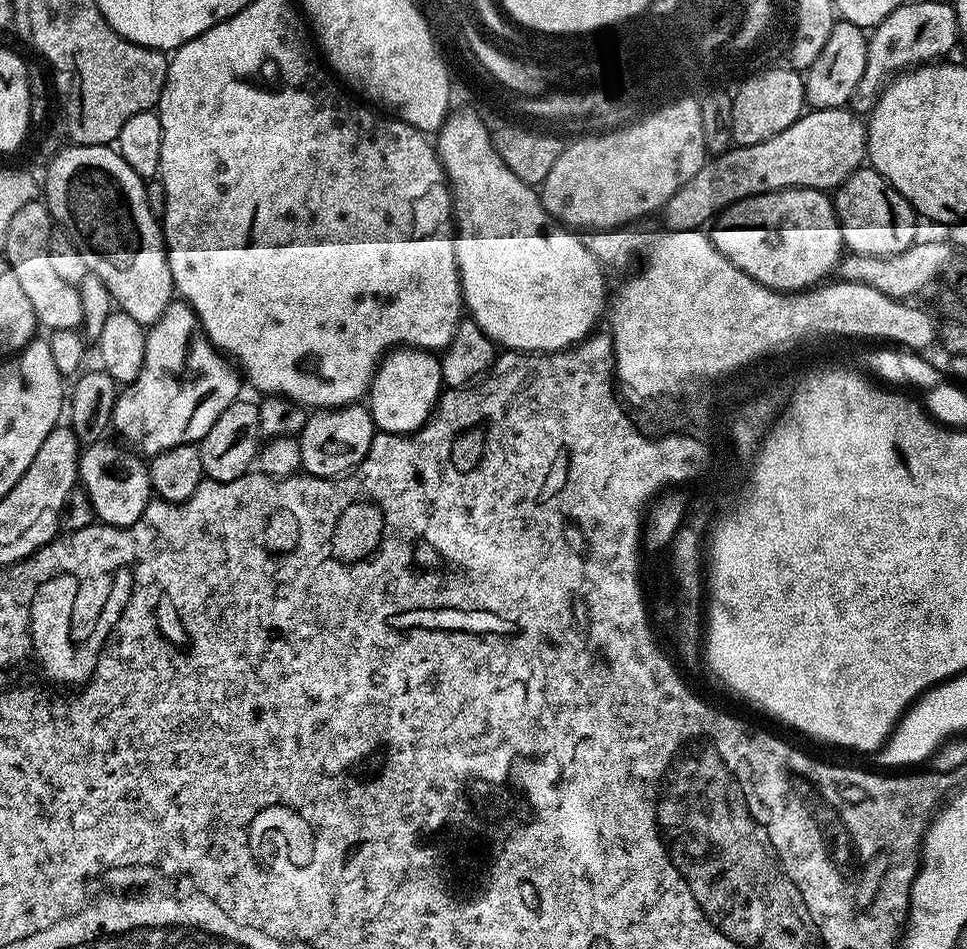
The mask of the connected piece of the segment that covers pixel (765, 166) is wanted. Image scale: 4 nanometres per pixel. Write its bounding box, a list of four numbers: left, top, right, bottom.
[662,108,868,229]

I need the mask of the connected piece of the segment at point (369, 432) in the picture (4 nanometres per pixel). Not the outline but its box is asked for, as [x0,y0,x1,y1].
[298,402,377,478]

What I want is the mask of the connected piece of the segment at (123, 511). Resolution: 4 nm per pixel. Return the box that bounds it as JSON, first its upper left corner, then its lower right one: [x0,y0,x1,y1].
[78,439,154,530]

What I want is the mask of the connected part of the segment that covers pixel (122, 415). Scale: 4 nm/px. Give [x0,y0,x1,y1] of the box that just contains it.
[111,298,242,458]

